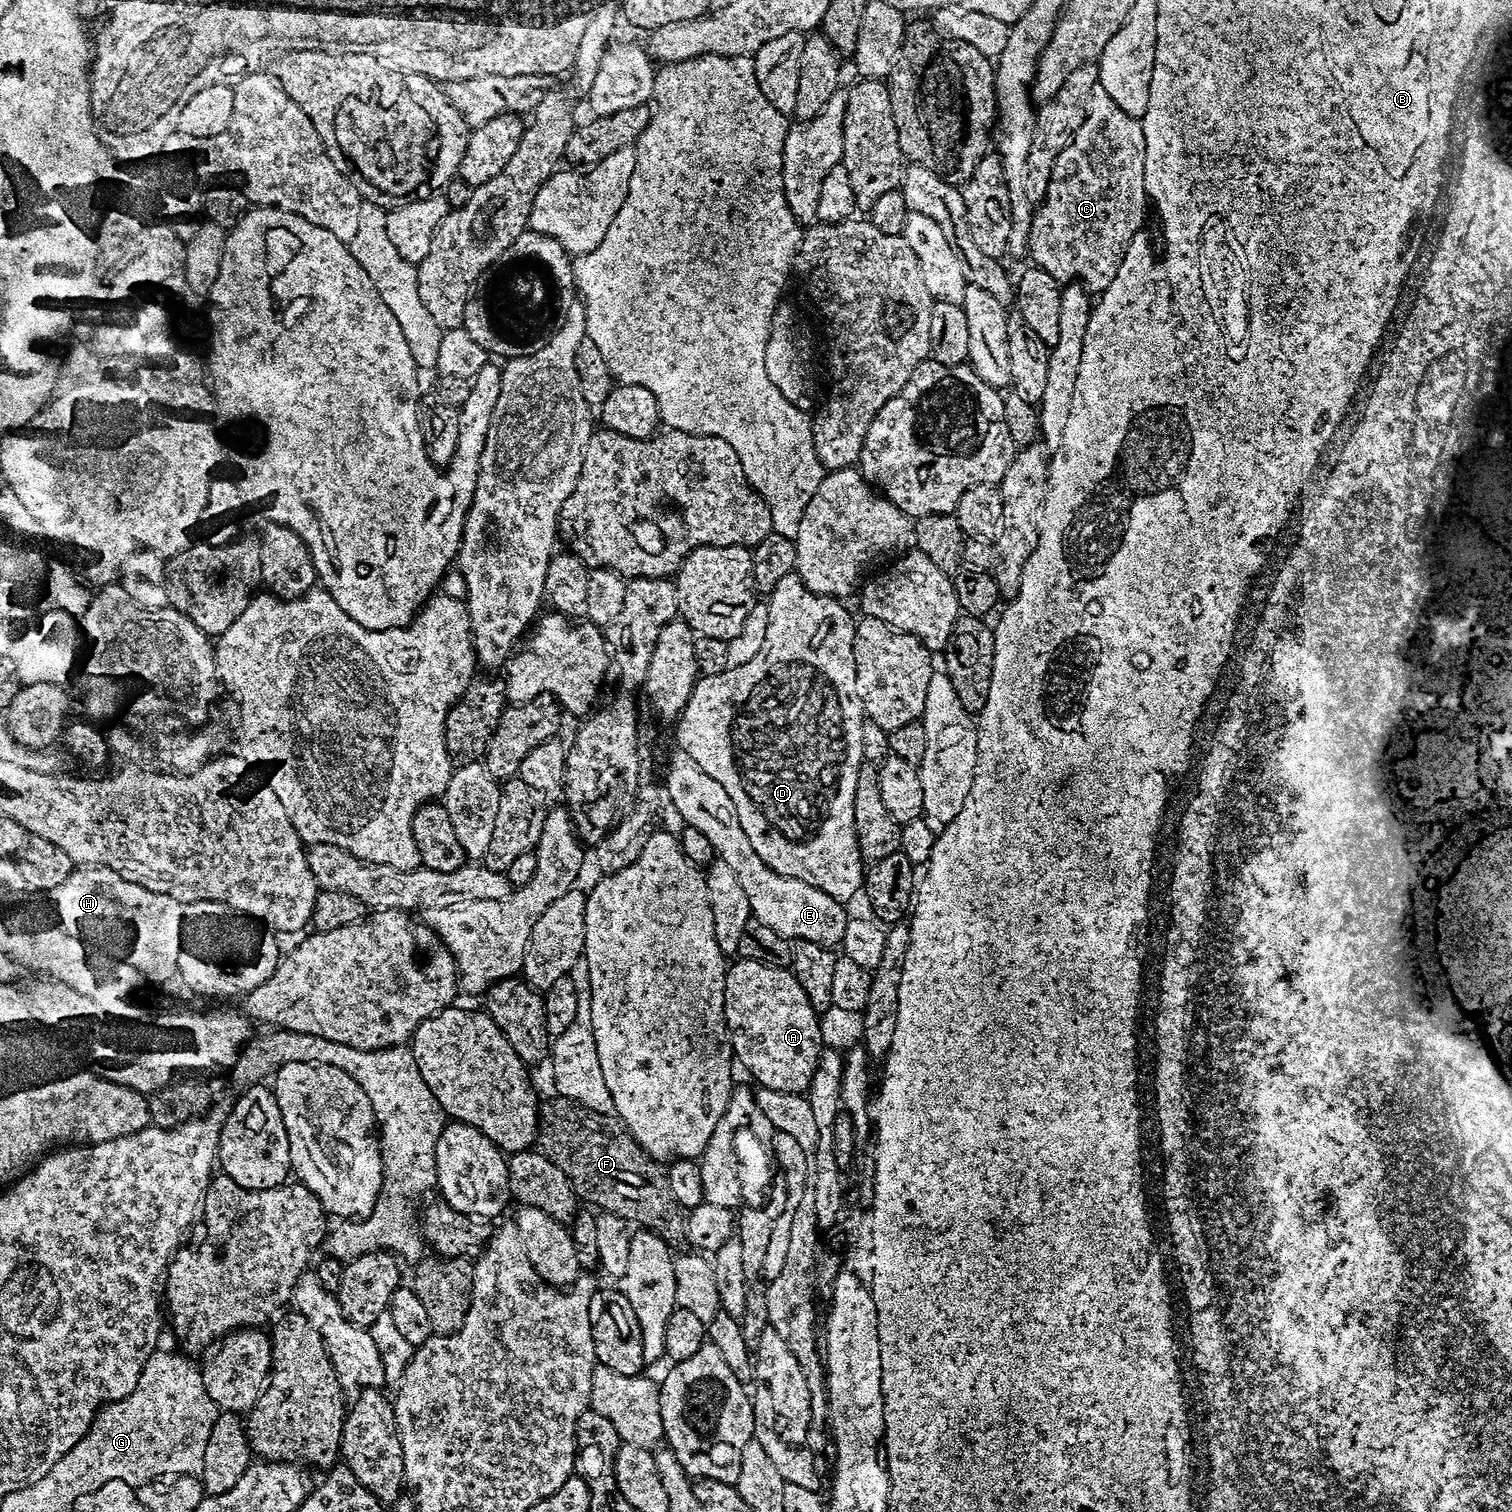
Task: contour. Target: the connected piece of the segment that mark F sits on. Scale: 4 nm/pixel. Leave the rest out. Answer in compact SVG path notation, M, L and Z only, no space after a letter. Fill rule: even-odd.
M557 1096L540 1109L539 1151L566 1174L579 1201L655 1232L677 1255L693 1251L688 1236L689 1215L674 1198L667 1171L642 1150L615 1115L594 1115L581 1104Z

